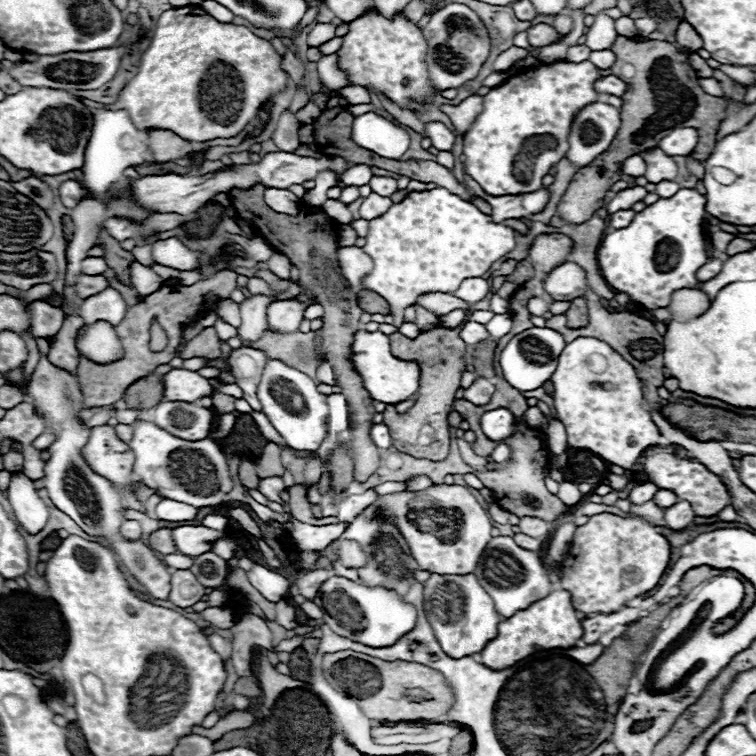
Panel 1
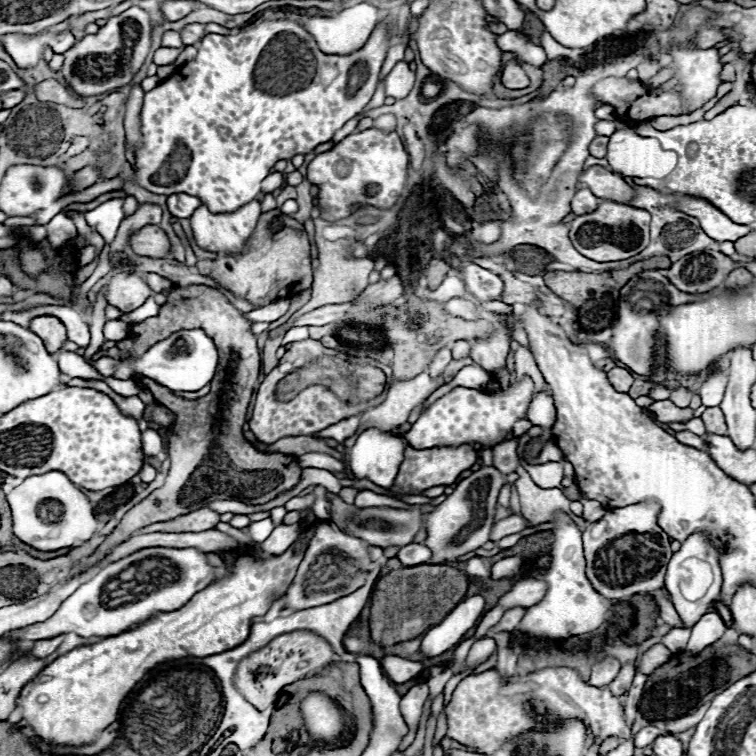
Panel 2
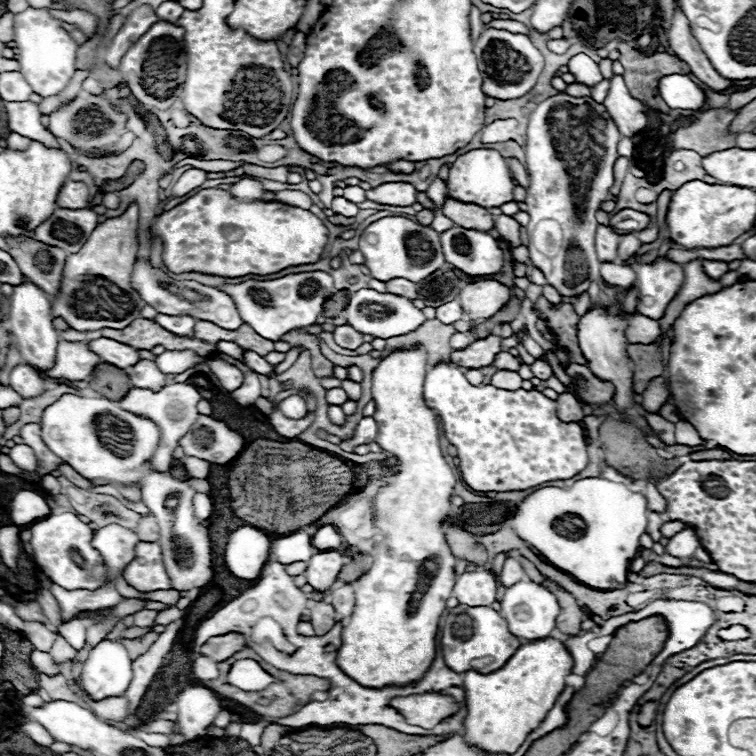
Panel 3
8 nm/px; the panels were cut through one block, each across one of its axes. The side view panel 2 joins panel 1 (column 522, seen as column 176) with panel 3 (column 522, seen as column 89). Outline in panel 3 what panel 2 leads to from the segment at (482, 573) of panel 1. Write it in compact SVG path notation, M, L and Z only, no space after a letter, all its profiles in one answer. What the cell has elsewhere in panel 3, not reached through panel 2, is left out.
M518 582L512 588L506 588L504 600L502 600L502 612L504 620L508 620L508 628L514 636L526 638L526 640L538 640L546 638L556 628L556 616L560 614L560 606L556 596L534 582Z

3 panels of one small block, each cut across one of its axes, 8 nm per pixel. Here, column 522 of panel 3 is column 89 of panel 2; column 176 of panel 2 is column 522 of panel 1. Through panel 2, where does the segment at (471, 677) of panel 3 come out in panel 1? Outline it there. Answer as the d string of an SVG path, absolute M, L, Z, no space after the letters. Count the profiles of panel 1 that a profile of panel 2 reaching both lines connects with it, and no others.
M554 590L546 598L532 602L526 610L518 610L516 614L498 624L498 636L490 640L482 650L482 664L488 664L488 668L510 668L532 652L550 648L572 648L580 638L582 624L572 606L570 592Z

